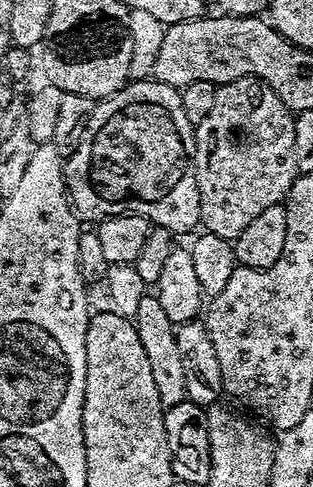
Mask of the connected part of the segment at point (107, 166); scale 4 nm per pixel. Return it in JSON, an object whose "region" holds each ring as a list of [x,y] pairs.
{"region":[[[131,80],[120,91],[116,91],[110,97],[105,97],[103,101],[95,104],[92,115],[86,124],[86,135],[80,146],[80,151],[71,153],[65,158],[64,168],[66,171],[66,183],[70,200],[79,214],[101,219],[109,217],[115,213],[134,213],[146,217],[154,225],[163,225],[175,235],[186,233],[189,229],[199,228],[202,216],[200,215],[200,191],[198,190],[198,176],[196,175],[196,163],[194,162],[194,131],[195,126],[188,123],[188,115],[184,115],[184,103],[179,90],[173,85],[159,85],[151,83],[149,80]]]}

